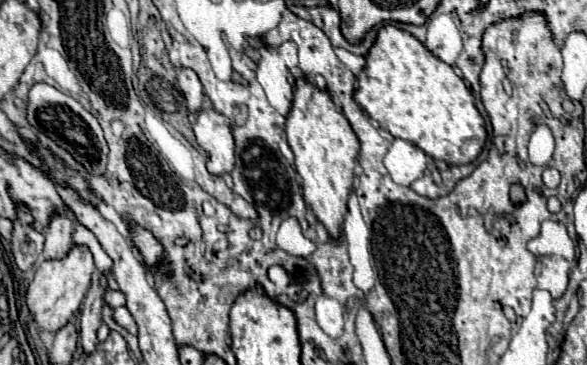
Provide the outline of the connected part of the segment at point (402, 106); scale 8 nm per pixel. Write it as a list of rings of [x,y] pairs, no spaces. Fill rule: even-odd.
[[[393,25],[381,27],[377,41],[367,55],[367,67],[357,77],[357,83],[359,85],[355,91],[355,101],[369,113],[371,119],[379,123],[381,129],[385,129],[393,137],[411,141],[429,157],[445,161],[449,165],[469,165],[481,153],[487,139],[487,129],[485,119],[479,115],[473,103],[473,93],[465,87],[463,79],[455,75],[451,65],[431,55],[411,33]]]

